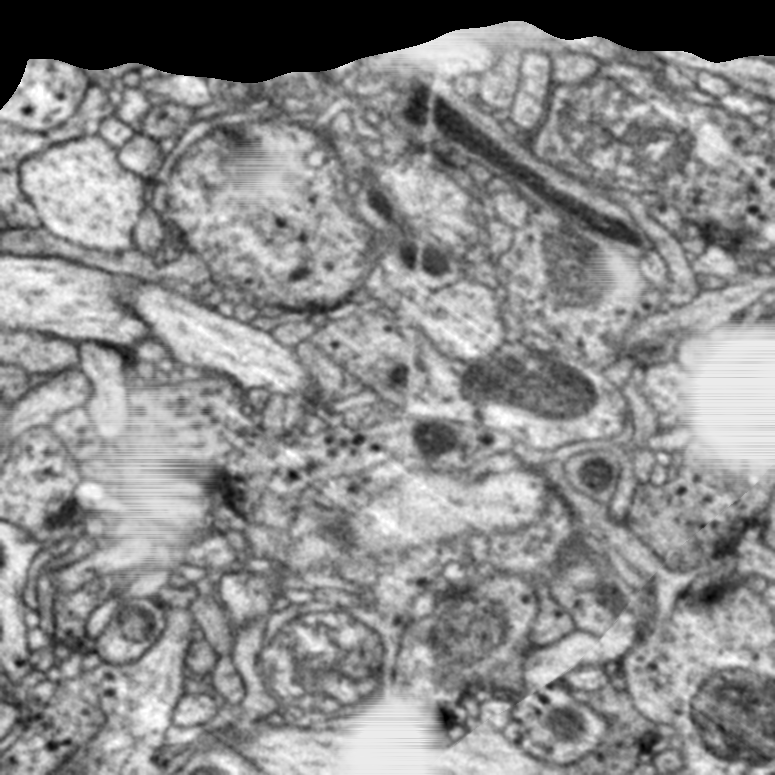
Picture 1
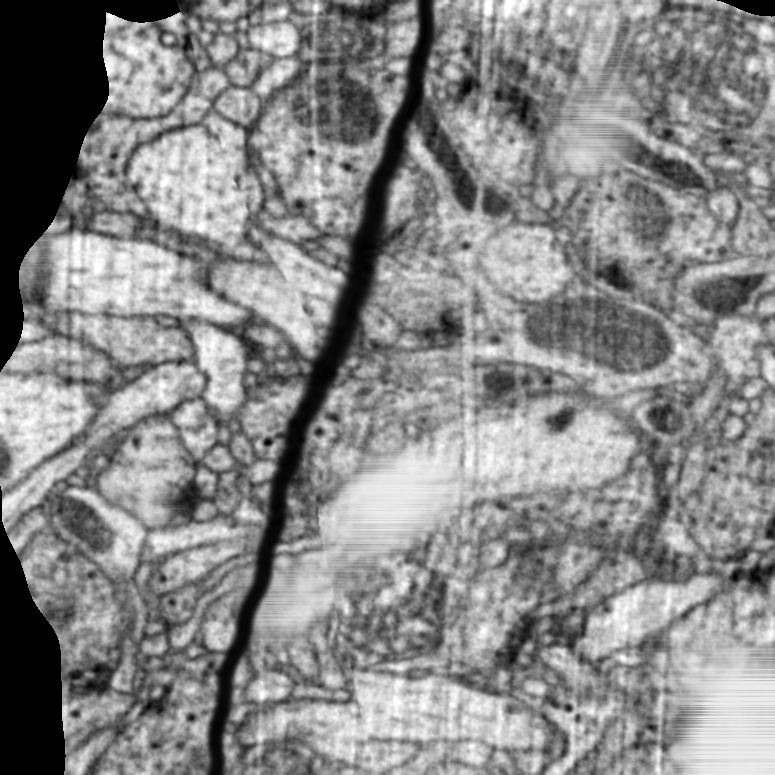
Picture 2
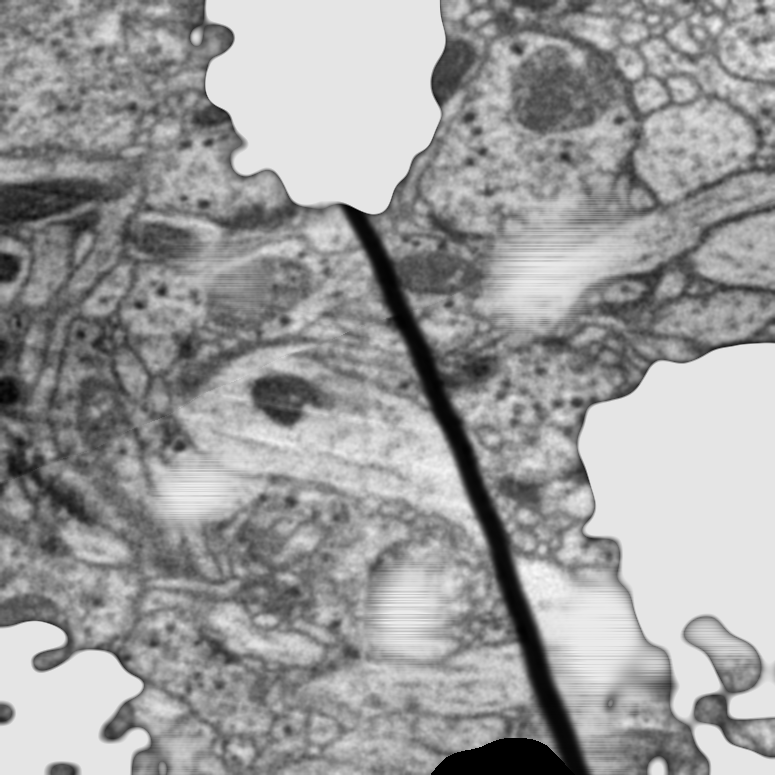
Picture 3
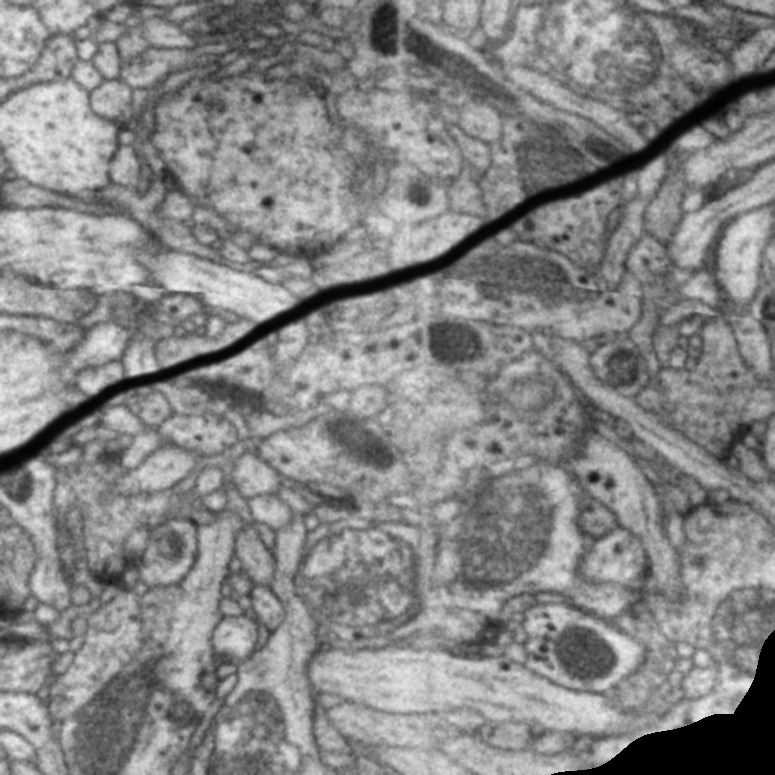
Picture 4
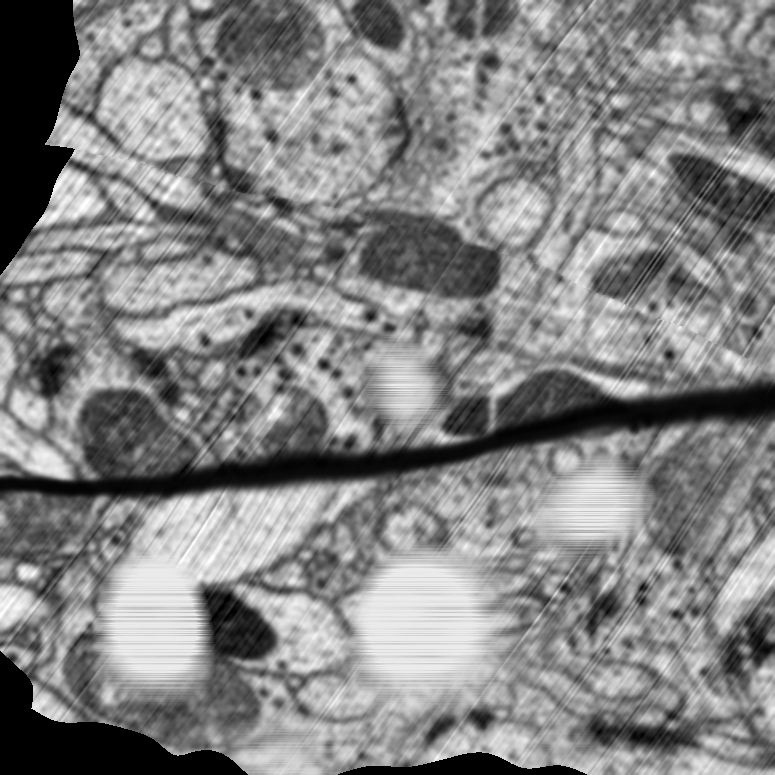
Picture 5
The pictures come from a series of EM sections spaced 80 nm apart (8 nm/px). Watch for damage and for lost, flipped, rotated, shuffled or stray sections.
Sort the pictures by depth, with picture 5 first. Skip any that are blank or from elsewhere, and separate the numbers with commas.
5, 3, 2, 1, 4

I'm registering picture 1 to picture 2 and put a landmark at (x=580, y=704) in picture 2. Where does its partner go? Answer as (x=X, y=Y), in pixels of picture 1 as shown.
(x=541, y=732)

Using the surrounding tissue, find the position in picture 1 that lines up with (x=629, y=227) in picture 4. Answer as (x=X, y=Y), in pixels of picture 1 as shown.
(x=656, y=348)

